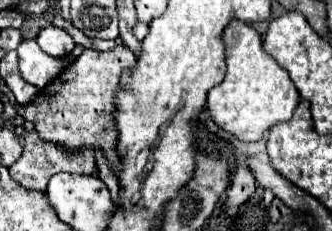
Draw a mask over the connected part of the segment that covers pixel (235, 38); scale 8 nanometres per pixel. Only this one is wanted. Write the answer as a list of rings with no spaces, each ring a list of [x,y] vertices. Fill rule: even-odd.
[[[232,21],[224,33],[222,41],[226,45],[226,79],[210,89],[208,93],[208,111],[212,121],[234,135],[240,141],[252,143],[262,139],[262,135],[276,123],[288,121],[300,103],[298,89],[294,87],[290,75],[262,49],[260,35],[240,21]]]

